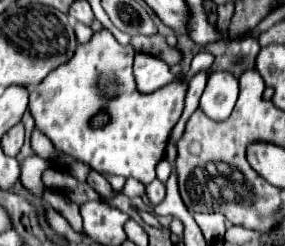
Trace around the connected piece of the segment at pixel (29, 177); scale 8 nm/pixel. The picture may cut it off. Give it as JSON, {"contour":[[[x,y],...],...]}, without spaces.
{"contour":[[[28,157],[28,159],[24,159],[24,163],[20,167],[20,171],[22,171],[20,173],[20,179],[22,179],[24,187],[30,189],[36,195],[42,195],[44,185],[42,185],[42,179],[40,177],[42,177],[42,173],[48,167],[50,167],[50,163],[44,161],[44,159],[40,159],[40,157]]]}

